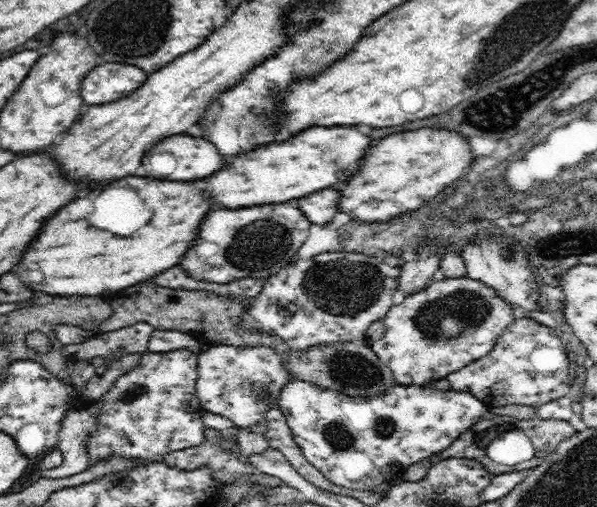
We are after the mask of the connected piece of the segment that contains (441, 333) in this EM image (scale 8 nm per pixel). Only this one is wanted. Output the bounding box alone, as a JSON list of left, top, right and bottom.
[371,276,514,385]

